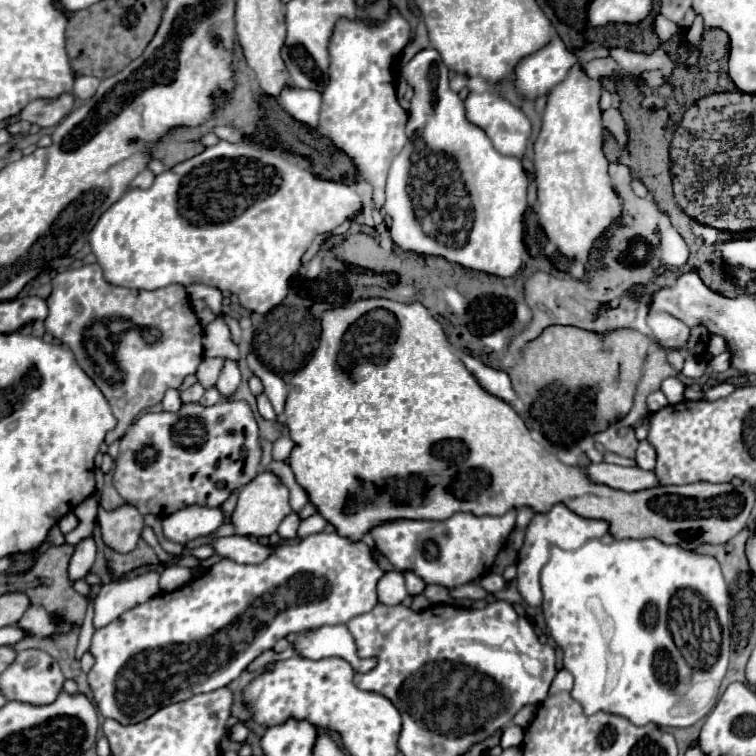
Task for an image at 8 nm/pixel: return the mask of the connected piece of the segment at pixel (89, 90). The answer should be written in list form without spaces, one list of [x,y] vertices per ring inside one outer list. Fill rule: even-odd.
[[[78,76],[76,82],[74,82],[72,94],[74,94],[76,98],[80,98],[80,100],[92,98],[94,92],[96,92],[96,88],[98,88],[98,84],[100,84],[100,80],[94,78],[94,76]]]

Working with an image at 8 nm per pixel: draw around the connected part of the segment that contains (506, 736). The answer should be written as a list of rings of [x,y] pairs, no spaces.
[[[508,726],[504,728],[504,734],[502,734],[502,740],[500,740],[500,746],[502,748],[512,748],[512,746],[520,746],[524,740],[524,728],[520,726]]]

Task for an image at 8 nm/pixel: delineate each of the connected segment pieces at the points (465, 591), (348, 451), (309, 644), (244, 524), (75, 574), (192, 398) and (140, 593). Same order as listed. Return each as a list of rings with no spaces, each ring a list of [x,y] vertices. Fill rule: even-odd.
[[[468,583],[458,588],[450,589],[450,596],[453,599],[471,599],[480,600],[485,599],[487,592],[475,583]]]
[[[362,298],[348,306],[332,308],[322,312],[320,316],[322,334],[320,344],[314,352],[314,356],[308,360],[308,364],[298,370],[290,380],[290,392],[286,398],[286,426],[290,428],[290,438],[296,442],[296,448],[290,454],[290,466],[294,470],[296,482],[308,492],[310,502],[318,508],[318,514],[322,514],[330,524],[336,526],[336,532],[340,536],[346,536],[350,540],[362,540],[362,536],[374,528],[374,524],[386,522],[386,520],[398,520],[398,518],[412,518],[412,520],[446,520],[454,512],[472,512],[476,516],[502,516],[510,508],[530,506],[534,512],[548,512],[554,504],[564,502],[572,512],[586,516],[586,518],[600,518],[610,522],[610,532],[616,540],[622,538],[658,538],[664,544],[682,544],[684,548],[696,548],[700,542],[708,544],[724,544],[726,540],[734,538],[738,532],[742,532],[748,524],[748,516],[754,506],[754,486],[744,482],[740,484],[740,490],[732,484],[710,484],[710,482],[696,482],[686,486],[662,486],[662,488],[648,488],[646,492],[618,492],[614,488],[602,488],[600,484],[590,484],[586,476],[582,476],[580,468],[562,464],[556,456],[544,456],[542,446],[530,436],[530,430],[522,422],[522,418],[514,412],[514,408],[488,394],[472,372],[464,368],[458,354],[450,346],[448,338],[444,336],[442,326],[430,316],[430,312],[420,304],[400,304],[386,298]]]
[[[344,624],[338,626],[322,626],[310,632],[302,632],[298,640],[294,642],[296,650],[300,656],[306,656],[310,660],[320,660],[320,658],[330,658],[338,656],[344,658],[346,662],[352,664],[354,670],[366,672],[374,668],[374,660],[362,660],[356,654],[356,644]]]
[[[260,472],[250,484],[246,484],[246,488],[240,490],[232,524],[236,534],[240,536],[264,538],[264,536],[272,536],[278,530],[282,518],[288,516],[290,512],[292,508],[288,504],[288,488],[272,472]]]
[[[84,538],[80,540],[76,546],[74,546],[74,554],[70,558],[70,564],[68,564],[68,574],[70,574],[70,580],[80,580],[88,574],[92,562],[94,562],[94,556],[96,556],[96,544],[90,538]]]
[[[196,382],[194,386],[190,386],[188,390],[180,392],[180,396],[182,396],[184,402],[198,402],[198,400],[202,398],[202,394],[204,394],[204,388],[202,388],[198,382]]]
[[[148,572],[132,580],[114,580],[110,584],[104,584],[94,600],[94,628],[110,624],[126,608],[132,608],[134,604],[142,604],[142,600],[156,596],[160,592],[158,578],[158,572]]]

